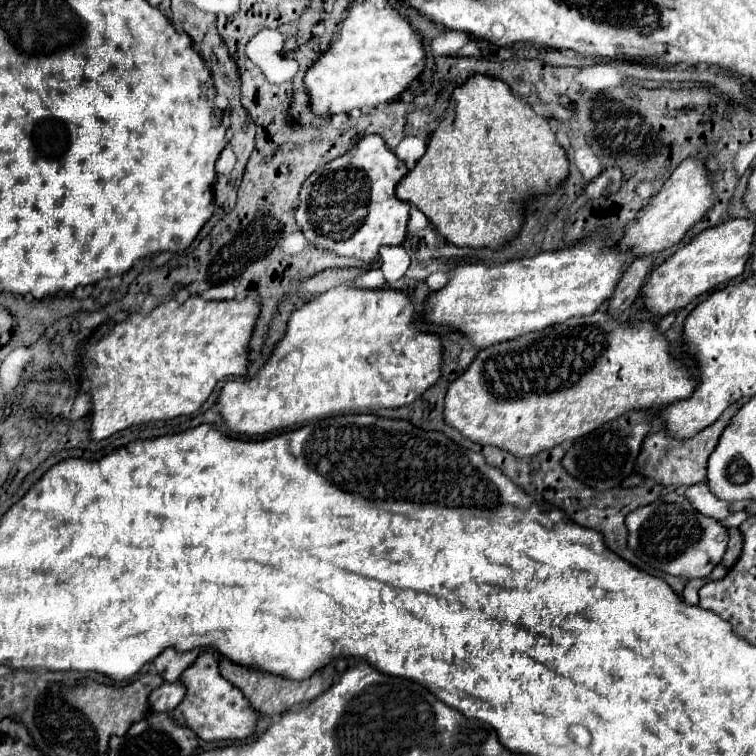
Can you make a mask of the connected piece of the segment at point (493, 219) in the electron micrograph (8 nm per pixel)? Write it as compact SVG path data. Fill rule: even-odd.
M471 74L453 90L453 116L447 110L435 132L429 136L425 154L415 168L397 184L397 198L417 206L447 242L471 248L497 248L519 230L521 204L531 194L553 192L567 176L569 160L557 144L547 120L537 116L529 104L517 98L509 86L497 78Z

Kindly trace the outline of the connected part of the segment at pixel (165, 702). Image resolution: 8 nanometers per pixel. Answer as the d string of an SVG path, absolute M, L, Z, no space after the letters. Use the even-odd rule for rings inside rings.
M181 680L165 682L149 696L149 704L155 712L171 712L185 696L185 686Z

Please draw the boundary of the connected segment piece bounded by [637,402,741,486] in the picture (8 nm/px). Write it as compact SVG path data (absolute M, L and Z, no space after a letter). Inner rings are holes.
M735 402L731 408L727 408L717 418L717 422L713 422L711 426L703 428L701 432L697 432L695 436L685 438L685 440L679 440L679 438L667 434L665 430L659 430L655 436L645 438L643 446L641 446L641 454L637 456L637 472L647 476L647 478L657 480L659 484L667 484L667 486L669 484L673 484L673 486L691 486L691 484L703 482L705 476L707 476L707 458L715 450L717 440L719 440L721 432L725 430L725 426L729 424L729 420L737 414L737 408L741 408L739 402Z

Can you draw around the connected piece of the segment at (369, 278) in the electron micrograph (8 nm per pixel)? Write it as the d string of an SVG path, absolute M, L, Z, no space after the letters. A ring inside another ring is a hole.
M373 268L361 272L359 276L355 276L355 278L351 280L351 284L357 286L357 288L381 288L383 282L385 282L385 280L383 280L381 270L373 270Z

